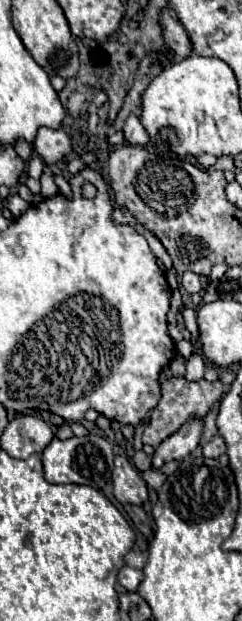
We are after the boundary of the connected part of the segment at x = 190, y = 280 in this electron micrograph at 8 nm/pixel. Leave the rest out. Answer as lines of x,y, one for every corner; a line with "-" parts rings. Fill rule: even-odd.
186,272
184,276
182,276
182,286
186,288
186,292
190,292
190,294
194,294
194,292
200,292
200,276
198,274
194,274
194,272

